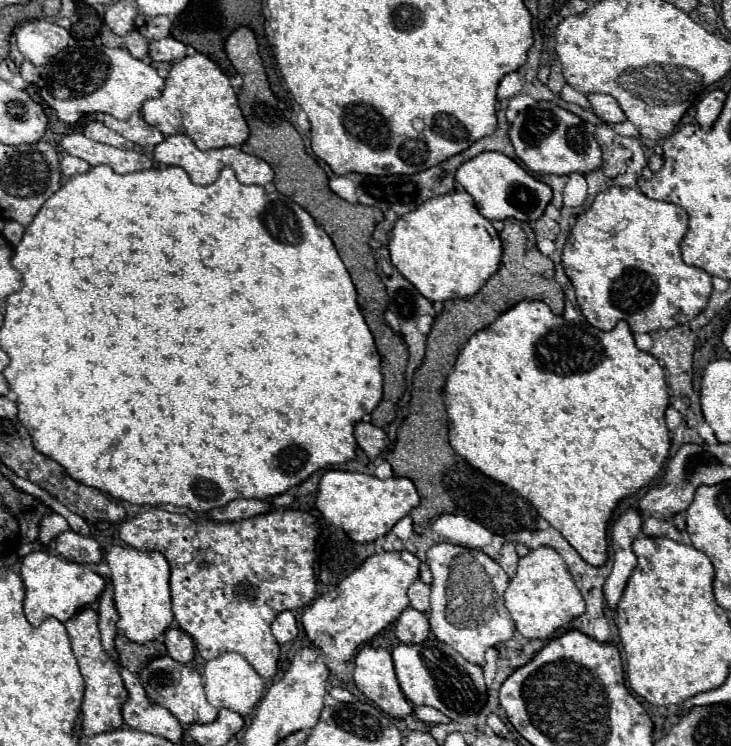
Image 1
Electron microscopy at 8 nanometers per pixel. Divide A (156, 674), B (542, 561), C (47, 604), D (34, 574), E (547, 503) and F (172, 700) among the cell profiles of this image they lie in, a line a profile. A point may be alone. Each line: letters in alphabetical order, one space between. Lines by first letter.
A F
B
C D
E

